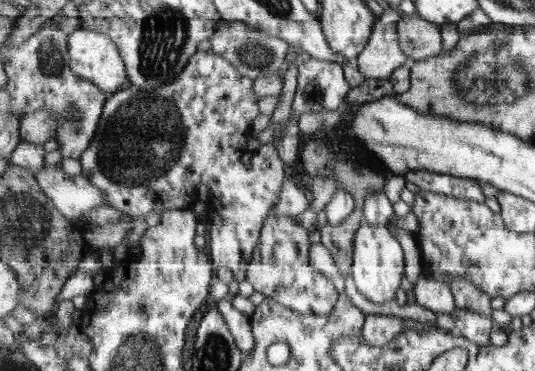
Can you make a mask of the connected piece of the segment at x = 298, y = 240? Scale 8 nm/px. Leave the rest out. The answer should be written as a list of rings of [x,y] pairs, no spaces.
[[[274,206],[268,213],[268,219],[261,231],[261,238],[254,249],[251,263],[248,265],[247,279],[254,285],[256,292],[260,292],[266,298],[272,297],[284,307],[294,308],[303,315],[326,315],[336,306],[339,292],[334,282],[311,265],[310,236],[310,231],[298,226],[296,217],[284,216],[281,212],[277,212],[277,207]]]

